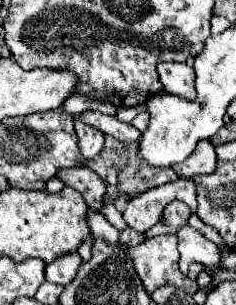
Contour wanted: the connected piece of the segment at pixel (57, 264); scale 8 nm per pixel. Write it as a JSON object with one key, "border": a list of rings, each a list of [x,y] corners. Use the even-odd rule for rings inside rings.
{"border":[[[67,253],[63,257],[57,257],[55,261],[47,263],[45,267],[45,279],[49,283],[59,283],[59,285],[69,285],[75,279],[75,273],[81,265],[79,253]]]}

